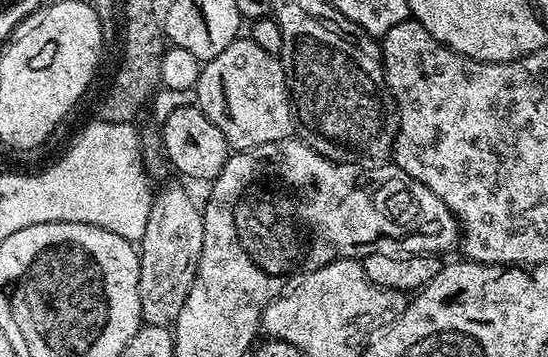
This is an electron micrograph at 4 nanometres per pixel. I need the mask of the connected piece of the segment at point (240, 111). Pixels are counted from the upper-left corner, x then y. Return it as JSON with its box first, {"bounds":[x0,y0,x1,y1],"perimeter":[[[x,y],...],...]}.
{"bounds":[195,39,294,150],"perimeter":[[[237,39],[222,55],[212,61],[203,62],[200,78],[195,87],[196,105],[222,131],[233,150],[257,149],[263,145],[273,145],[276,141],[286,141],[294,133],[294,110],[288,96],[288,80],[284,78],[283,64],[275,53],[262,51],[251,39]]]}

